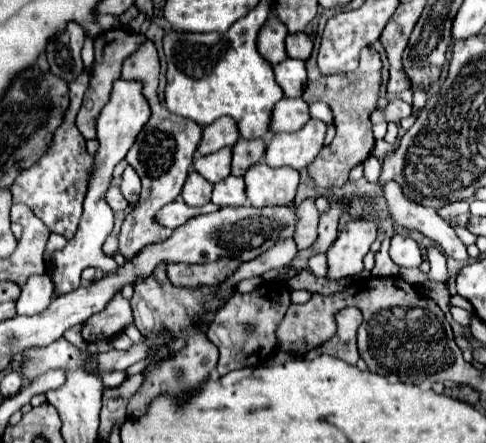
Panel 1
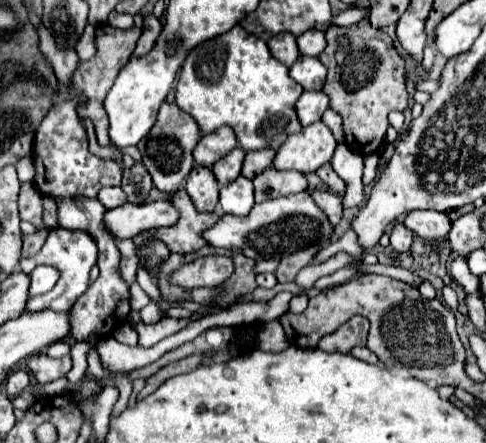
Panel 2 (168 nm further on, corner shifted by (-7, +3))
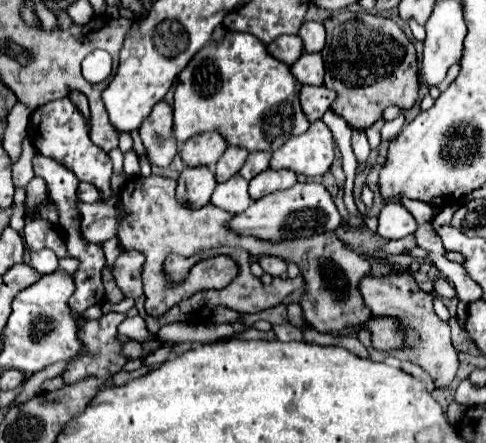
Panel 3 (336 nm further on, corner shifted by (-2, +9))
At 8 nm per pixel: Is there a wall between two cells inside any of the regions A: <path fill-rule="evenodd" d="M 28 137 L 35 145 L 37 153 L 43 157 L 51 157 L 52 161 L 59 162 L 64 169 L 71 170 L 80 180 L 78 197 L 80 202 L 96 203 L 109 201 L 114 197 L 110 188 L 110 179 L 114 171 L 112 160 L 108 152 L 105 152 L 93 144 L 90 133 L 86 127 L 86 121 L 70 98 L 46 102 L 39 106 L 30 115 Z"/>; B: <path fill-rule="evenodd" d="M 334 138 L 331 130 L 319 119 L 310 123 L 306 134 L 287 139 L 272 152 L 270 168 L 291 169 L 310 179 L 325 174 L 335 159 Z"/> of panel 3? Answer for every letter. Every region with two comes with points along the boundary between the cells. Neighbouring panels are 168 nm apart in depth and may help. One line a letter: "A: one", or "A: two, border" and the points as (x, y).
A: two, border (80, 183), (90, 182), (96, 185), (101, 192), (102, 200)
B: one

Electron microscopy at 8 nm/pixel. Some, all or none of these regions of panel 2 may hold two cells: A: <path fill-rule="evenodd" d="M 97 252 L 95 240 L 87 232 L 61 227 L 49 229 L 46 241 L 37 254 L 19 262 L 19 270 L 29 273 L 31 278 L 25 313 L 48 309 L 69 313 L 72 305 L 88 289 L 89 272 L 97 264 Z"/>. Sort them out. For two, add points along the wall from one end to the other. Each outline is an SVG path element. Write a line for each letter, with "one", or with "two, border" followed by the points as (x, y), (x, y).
A: two, border (29, 273), (40, 264), (49, 264), (59, 271), (58, 279), (50, 290), (29, 295)

